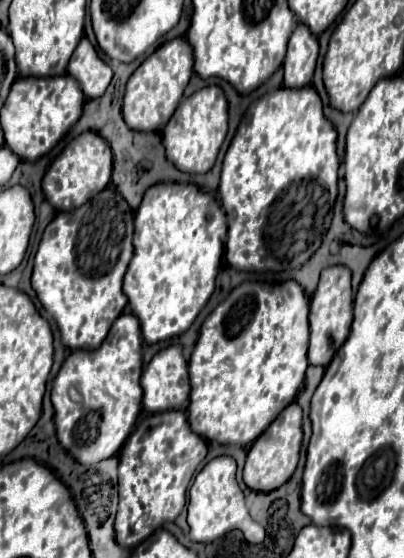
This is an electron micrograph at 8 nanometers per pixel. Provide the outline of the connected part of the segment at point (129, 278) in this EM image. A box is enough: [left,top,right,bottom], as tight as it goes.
[123,182,225,344]

